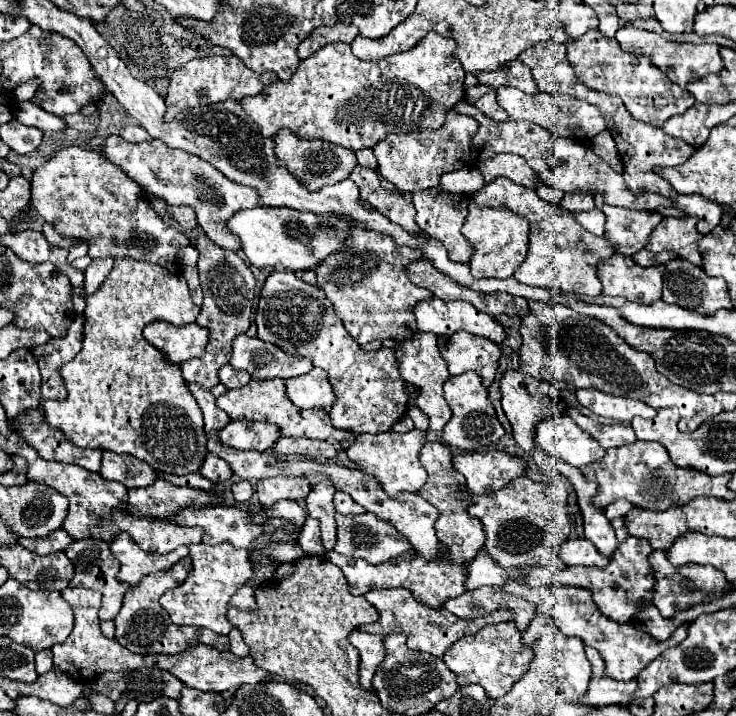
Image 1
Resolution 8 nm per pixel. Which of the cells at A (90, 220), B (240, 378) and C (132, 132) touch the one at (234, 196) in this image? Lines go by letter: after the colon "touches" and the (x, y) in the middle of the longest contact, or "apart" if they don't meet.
A: touches (120, 170)
B: apart
C: touches (133, 142)

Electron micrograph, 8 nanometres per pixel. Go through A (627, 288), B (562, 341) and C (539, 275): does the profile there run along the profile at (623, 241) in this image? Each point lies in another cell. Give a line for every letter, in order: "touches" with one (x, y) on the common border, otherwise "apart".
A: touches (623, 254)
B: apart
C: touches (610, 243)

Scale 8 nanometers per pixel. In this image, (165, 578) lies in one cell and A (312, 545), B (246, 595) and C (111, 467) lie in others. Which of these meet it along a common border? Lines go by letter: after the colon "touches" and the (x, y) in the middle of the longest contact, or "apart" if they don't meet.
A: apart
B: apart
C: apart

